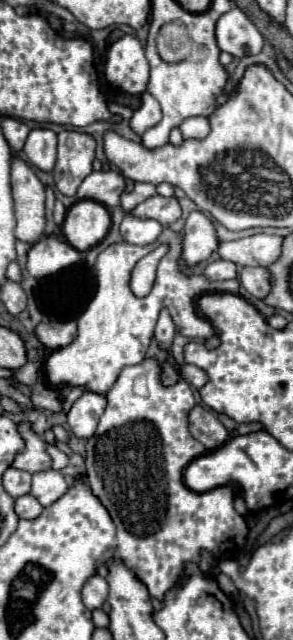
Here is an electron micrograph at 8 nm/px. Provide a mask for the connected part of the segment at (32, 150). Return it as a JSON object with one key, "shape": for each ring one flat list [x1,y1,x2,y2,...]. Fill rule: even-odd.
{"shape":[[32,129,24,153,28,161,44,173,52,173,56,163,56,133,50,129]]}

